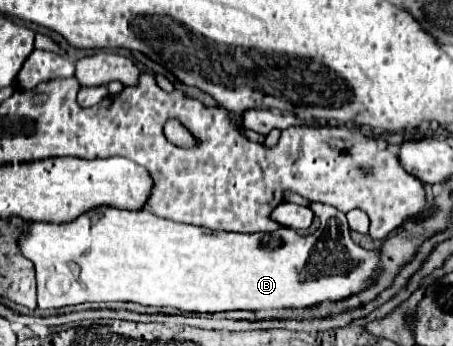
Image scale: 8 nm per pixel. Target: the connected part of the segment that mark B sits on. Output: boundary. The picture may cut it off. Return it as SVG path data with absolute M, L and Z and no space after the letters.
M97 208L95 214L87 212L85 216L79 216L77 220L71 220L69 224L45 224L45 222L25 222L23 234L17 240L21 254L35 264L37 270L37 306L47 310L47 308L63 308L63 306L73 306L81 302L139 302L143 306L173 306L181 312L223 312L223 310L237 310L237 308L247 308L247 310L261 310L261 308L305 308L305 306L315 306L323 300L341 300L351 296L353 292L365 290L369 286L369 280L373 276L373 270L377 266L379 254L375 250L365 250L357 246L351 236L349 236L349 226L347 218L343 212L327 212L327 222L321 222L317 232L311 236L299 236L295 230L279 230L279 244L277 244L277 234L275 232L265 232L265 234L239 234L239 232L219 232L219 230L209 230L193 224L181 224L173 220L159 218L151 214L149 210L141 212L129 212L121 208Z

